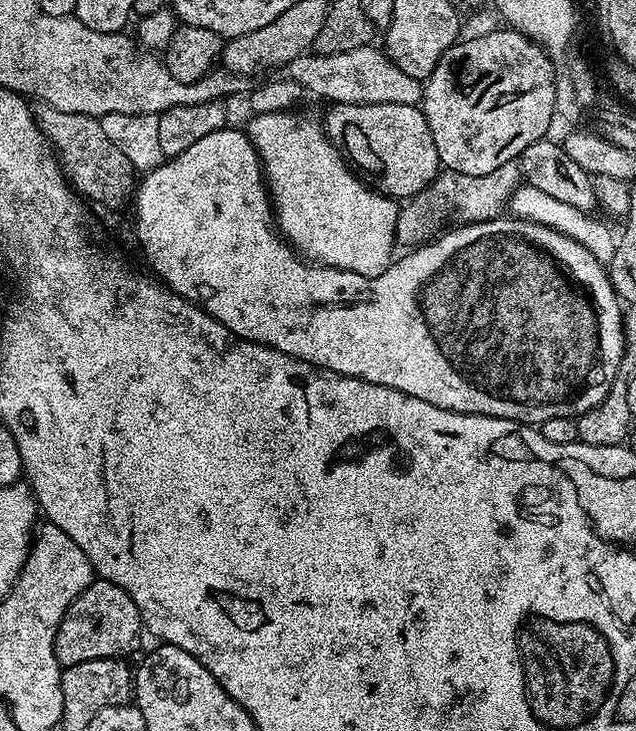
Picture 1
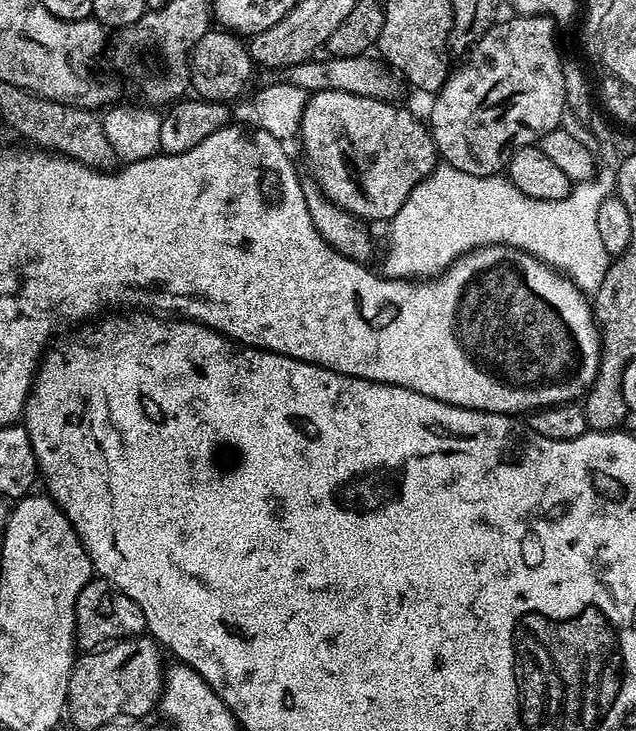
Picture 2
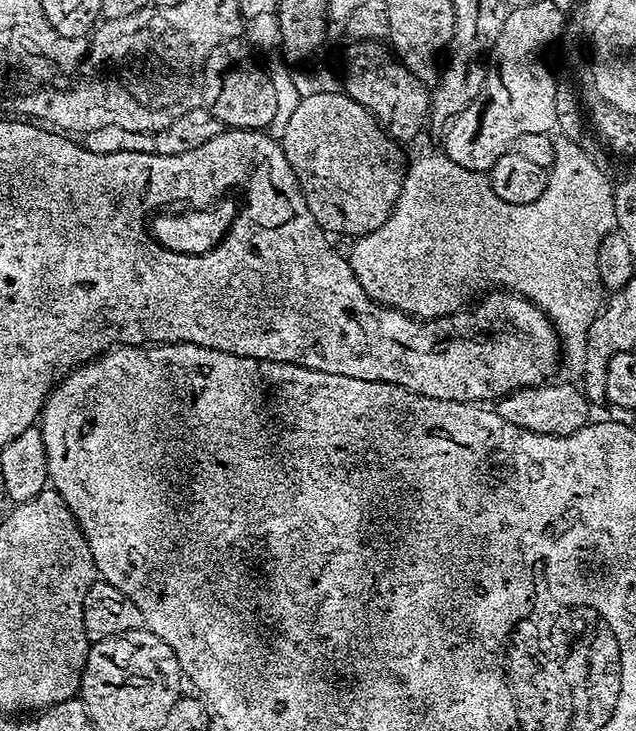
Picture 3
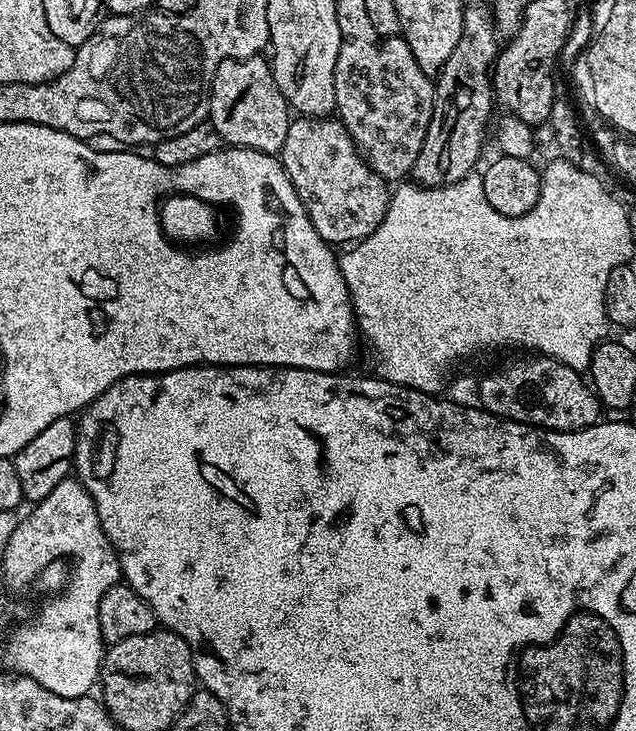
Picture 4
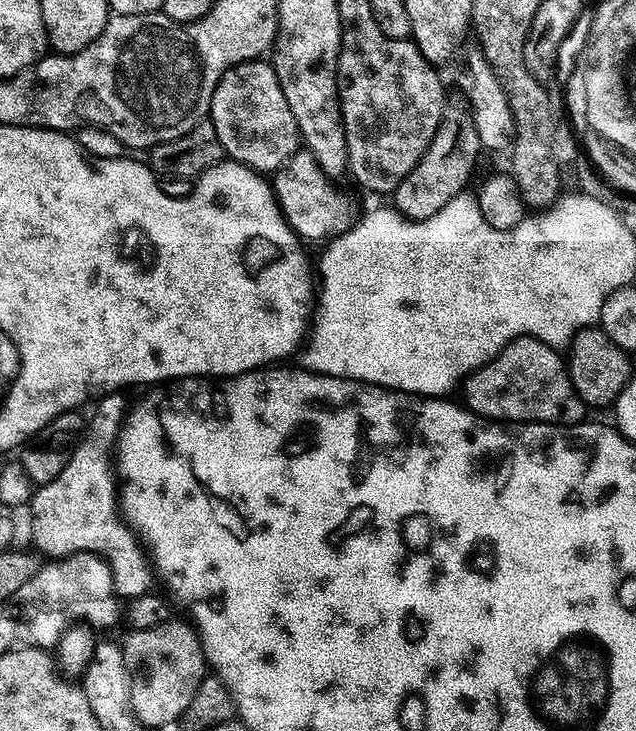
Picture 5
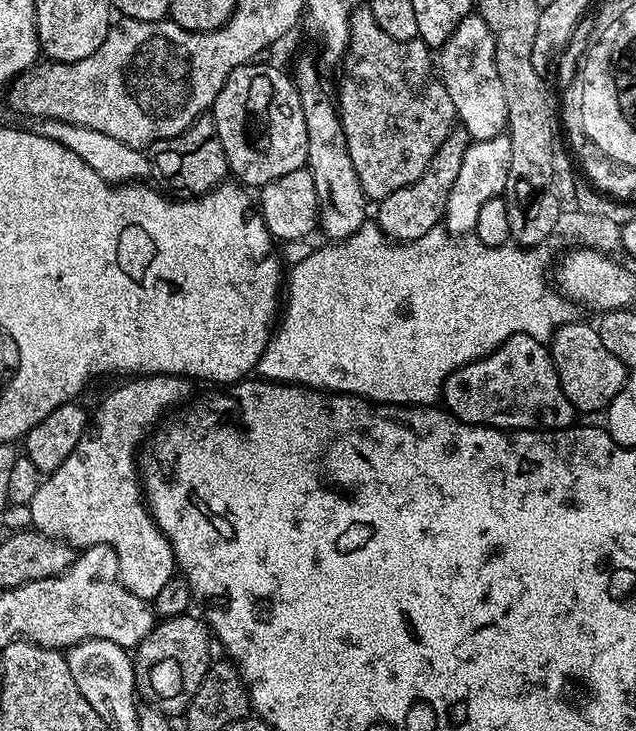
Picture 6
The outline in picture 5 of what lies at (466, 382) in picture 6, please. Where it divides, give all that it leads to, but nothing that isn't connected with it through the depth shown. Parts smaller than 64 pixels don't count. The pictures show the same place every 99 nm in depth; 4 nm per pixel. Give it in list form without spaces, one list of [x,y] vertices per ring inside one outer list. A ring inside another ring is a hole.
[[[529,336],[512,340],[486,366],[463,381],[469,412],[487,420],[509,424],[558,424],[571,426],[585,419],[586,405],[574,390],[565,357],[557,349]]]

